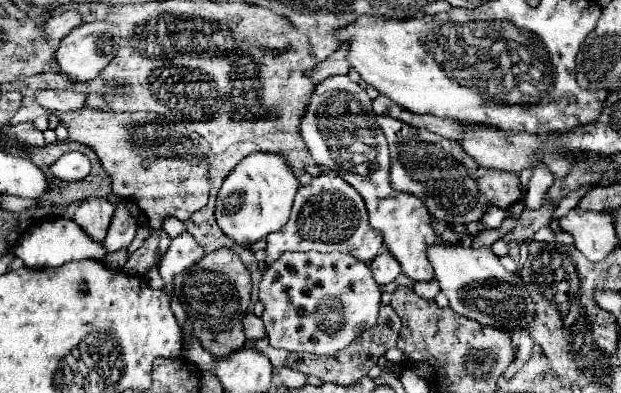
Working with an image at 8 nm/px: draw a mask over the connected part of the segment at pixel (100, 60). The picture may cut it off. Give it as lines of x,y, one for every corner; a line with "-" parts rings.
93,21
93,23
81,23
77,29
73,29
67,37
61,39
59,49
55,51
57,67
63,75
67,75
75,83
87,83
99,75
103,67
111,63
119,49
121,37
119,29
109,21

